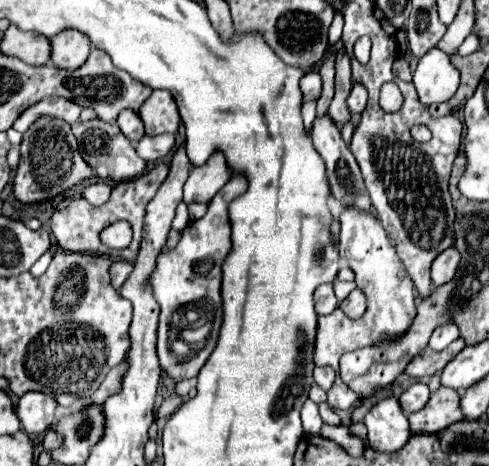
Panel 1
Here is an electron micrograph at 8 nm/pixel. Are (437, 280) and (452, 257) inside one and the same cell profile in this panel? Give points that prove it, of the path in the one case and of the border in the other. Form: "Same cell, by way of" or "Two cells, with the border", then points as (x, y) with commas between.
Same cell, by way of (446, 269)

